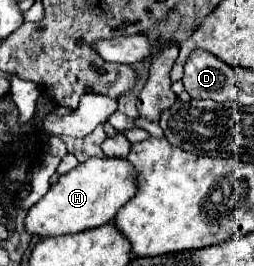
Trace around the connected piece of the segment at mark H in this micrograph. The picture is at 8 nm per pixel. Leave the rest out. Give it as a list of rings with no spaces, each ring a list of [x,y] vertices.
[[[91,157],[83,165],[59,177],[55,185],[29,209],[25,217],[25,231],[39,237],[57,237],[69,233],[81,233],[91,227],[99,227],[113,221],[115,211],[129,201],[137,191],[137,177],[133,177],[133,165],[125,159]]]

